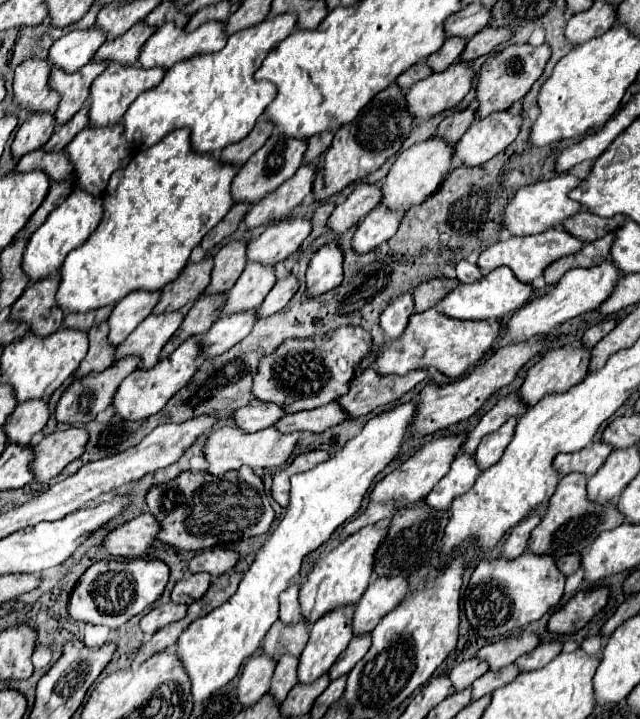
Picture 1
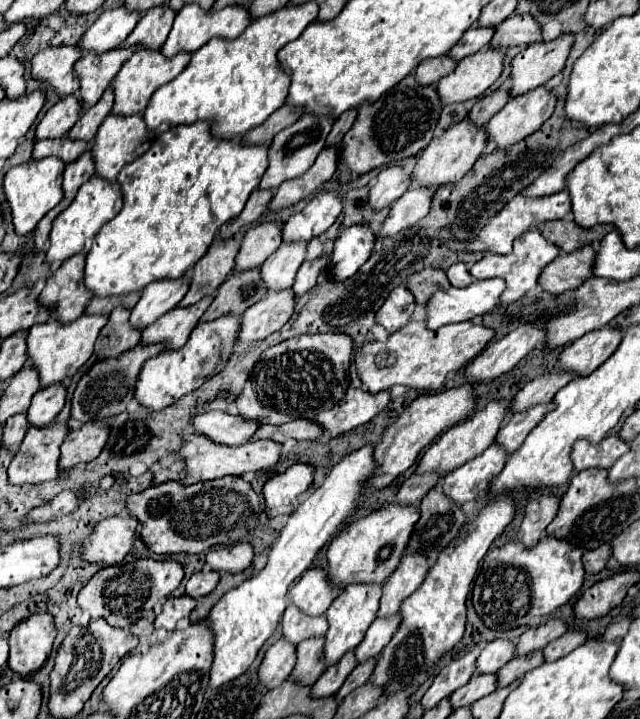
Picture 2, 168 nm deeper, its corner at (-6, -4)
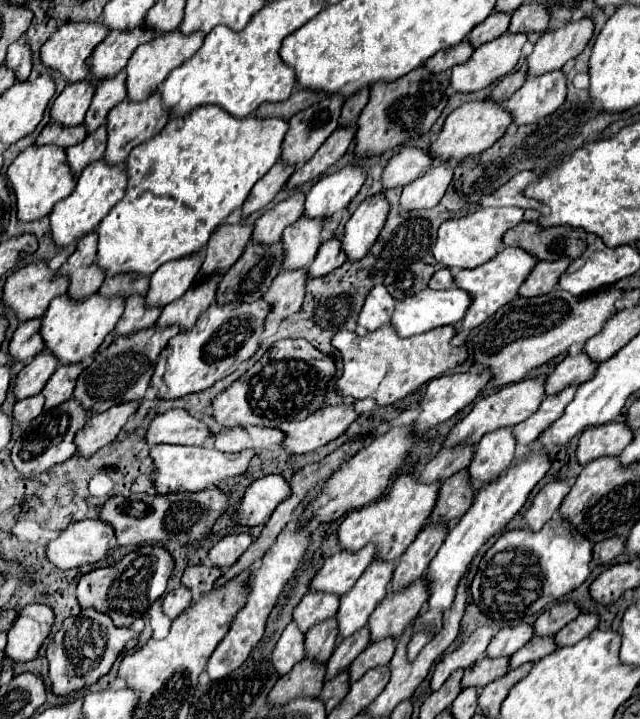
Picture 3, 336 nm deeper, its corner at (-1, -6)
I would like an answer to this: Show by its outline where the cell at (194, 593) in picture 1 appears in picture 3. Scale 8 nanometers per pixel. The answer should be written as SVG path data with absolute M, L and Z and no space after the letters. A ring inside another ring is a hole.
M189 566L183 572L181 584L191 588L197 594L207 594L213 590L213 584L219 576L221 576L221 570L215 566Z

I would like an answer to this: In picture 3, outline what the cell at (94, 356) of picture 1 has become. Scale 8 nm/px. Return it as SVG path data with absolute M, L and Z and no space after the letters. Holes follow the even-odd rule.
M131 296L125 300L125 312L115 326L115 334L125 336L151 328L159 318L159 314L161 314L159 308L145 308L143 296Z

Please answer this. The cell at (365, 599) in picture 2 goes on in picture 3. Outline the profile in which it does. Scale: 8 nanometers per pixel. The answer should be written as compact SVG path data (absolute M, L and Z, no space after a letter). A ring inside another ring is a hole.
M381 560L371 562L369 568L355 582L355 586L341 596L337 612L339 642L349 638L353 632L357 632L361 626L367 624L369 616L387 594L393 568L395 568L393 562L381 562Z

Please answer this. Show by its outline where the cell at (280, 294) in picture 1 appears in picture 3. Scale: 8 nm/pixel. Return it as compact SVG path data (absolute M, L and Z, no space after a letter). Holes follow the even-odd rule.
M327 240L325 244L321 244L315 260L309 264L307 268L307 276L309 278L319 278L329 274L331 270L339 268L343 262L347 260L343 248L341 248L341 240Z

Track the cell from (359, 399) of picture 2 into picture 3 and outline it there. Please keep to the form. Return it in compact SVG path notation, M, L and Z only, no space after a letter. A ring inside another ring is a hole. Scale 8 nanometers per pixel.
M323 406L317 412L309 414L305 420L281 424L279 428L285 432L283 446L289 448L293 454L311 452L341 436L357 418L359 414L353 406Z

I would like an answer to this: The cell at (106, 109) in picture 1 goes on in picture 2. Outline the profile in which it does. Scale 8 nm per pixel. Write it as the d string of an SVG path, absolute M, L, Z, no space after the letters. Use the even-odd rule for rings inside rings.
M140 48L134 52L134 56L130 60L124 62L122 70L118 72L118 76L114 78L112 86L114 86L114 114L122 114L122 116L130 116L130 114L140 114L146 110L152 94L162 86L168 84L172 78L176 78L190 62L190 54L176 54L174 58L166 58L160 54L160 50L148 50L148 48Z

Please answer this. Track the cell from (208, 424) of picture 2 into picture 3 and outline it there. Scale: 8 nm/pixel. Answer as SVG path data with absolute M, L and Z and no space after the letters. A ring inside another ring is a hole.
M167 410L159 414L149 430L147 444L185 444L185 446L205 446L213 440L209 426L193 418L187 410Z

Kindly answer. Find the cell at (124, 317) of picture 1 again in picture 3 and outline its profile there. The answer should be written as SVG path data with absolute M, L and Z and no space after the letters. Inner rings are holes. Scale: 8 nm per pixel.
M197 254L185 260L173 260L173 264L165 264L165 268L157 268L157 272L153 272L151 276L145 304L165 308L169 302L181 298L185 290L189 290L189 286L193 284L201 264L203 254Z

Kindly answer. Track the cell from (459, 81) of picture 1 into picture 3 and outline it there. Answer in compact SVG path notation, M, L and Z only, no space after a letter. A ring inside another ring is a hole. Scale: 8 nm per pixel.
M503 34L479 46L465 64L451 68L451 88L467 94L483 90L491 82L503 78L515 68L525 40L525 34Z

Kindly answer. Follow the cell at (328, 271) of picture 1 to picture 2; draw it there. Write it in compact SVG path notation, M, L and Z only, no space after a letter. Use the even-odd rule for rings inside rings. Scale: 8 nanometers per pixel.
M366 222L354 224L340 232L332 252L332 274L338 282L350 278L370 258L374 250L374 232Z

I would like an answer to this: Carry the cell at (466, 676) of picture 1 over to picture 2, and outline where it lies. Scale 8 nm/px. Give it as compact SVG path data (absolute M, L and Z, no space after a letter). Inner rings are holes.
M492 640L478 658L478 674L494 674L514 658L512 640Z

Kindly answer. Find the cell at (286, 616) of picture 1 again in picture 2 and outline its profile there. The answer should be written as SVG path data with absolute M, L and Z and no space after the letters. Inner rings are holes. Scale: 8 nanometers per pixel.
M318 566L318 568L310 568L298 584L294 584L288 592L290 600L304 612L310 616L322 616L328 606L338 598L338 586L330 586L330 582L326 580L328 572Z

